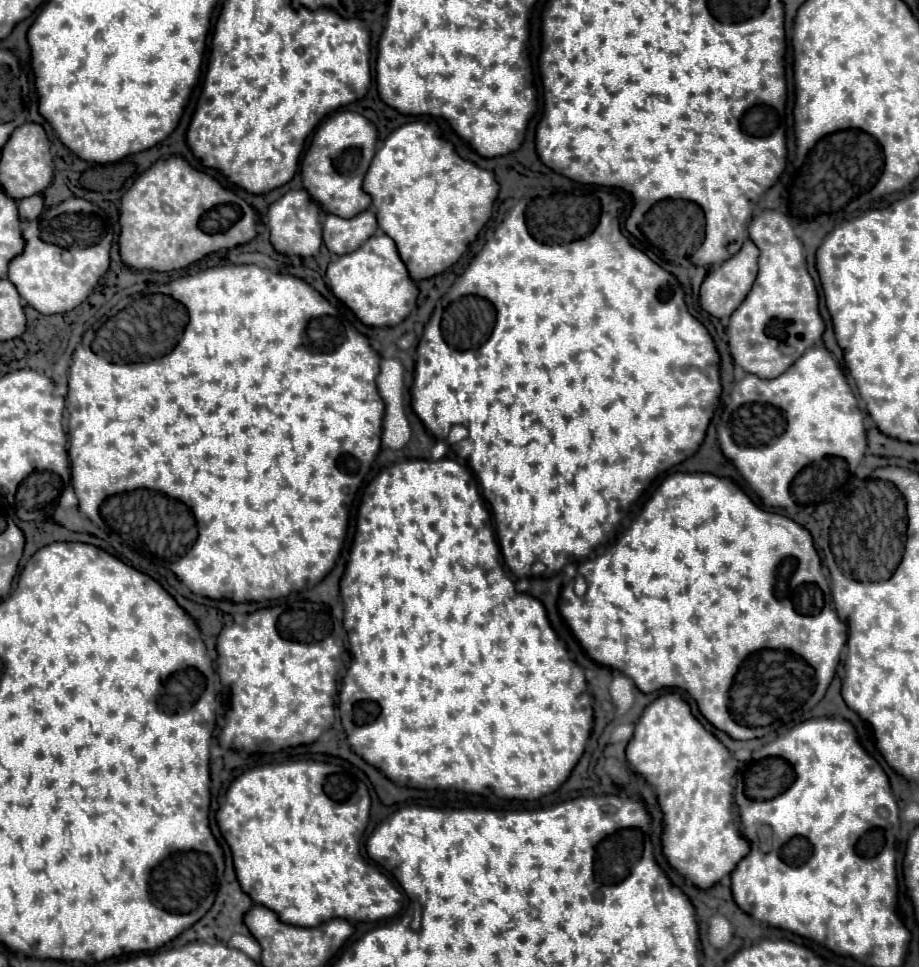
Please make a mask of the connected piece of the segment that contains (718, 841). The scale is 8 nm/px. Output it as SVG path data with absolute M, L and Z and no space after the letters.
M664 694L644 708L636 722L634 736L626 746L626 760L658 792L658 804L662 804L664 814L662 854L668 864L680 876L690 878L696 888L714 886L722 876L730 874L750 850L748 840L742 838L732 816L730 780L738 762L710 732L704 730L704 726L690 714L690 706L678 694Z

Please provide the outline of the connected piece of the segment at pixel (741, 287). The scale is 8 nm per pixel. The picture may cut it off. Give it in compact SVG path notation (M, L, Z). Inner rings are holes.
M746 240L742 244L742 248L730 260L714 266L708 272L708 276L704 278L704 282L700 286L700 306L710 316L716 316L720 320L728 318L734 312L734 308L738 308L738 304L746 298L746 294L750 292L750 288L754 284L754 278L756 278L756 272L758 272L756 260L758 260L758 248L754 246L752 240Z

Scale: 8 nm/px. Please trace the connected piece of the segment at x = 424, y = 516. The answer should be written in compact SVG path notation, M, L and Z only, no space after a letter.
M442 458L438 462L406 459L378 474L366 486L356 516L356 534L350 550L350 560L340 580L344 628L348 634L352 662L340 684L338 712L346 742L352 752L356 752L398 786L416 790L454 788L468 794L494 794L506 800L538 800L540 796L554 792L570 776L572 768L580 760L592 730L592 696L588 694L584 670L568 658L568 650L556 638L546 618L544 606L536 598L518 594L514 590L514 582L506 576L506 570L500 562L498 544L488 526L488 518L490 514L478 492L476 478L452 458Z

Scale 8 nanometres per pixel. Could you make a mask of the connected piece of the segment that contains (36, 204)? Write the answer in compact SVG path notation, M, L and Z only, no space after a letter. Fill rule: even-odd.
M30 196L26 200L18 200L18 218L20 218L20 222L36 220L42 210L44 210L42 196Z

